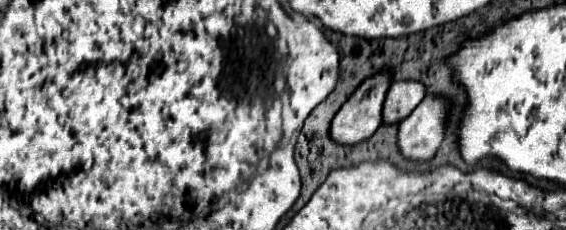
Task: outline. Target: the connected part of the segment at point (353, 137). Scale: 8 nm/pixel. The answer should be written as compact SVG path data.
M391 71L375 73L363 81L353 97L339 109L331 123L331 137L343 145L355 145L369 139L381 125L381 105L385 103L391 81Z

